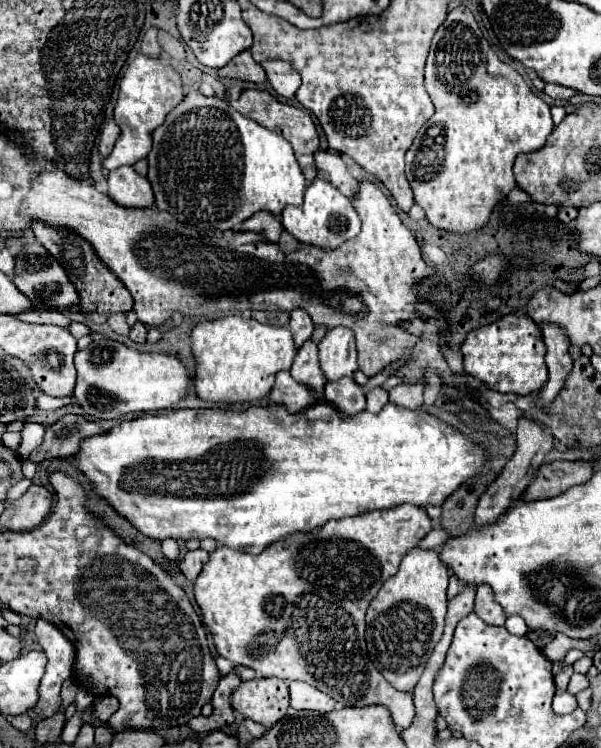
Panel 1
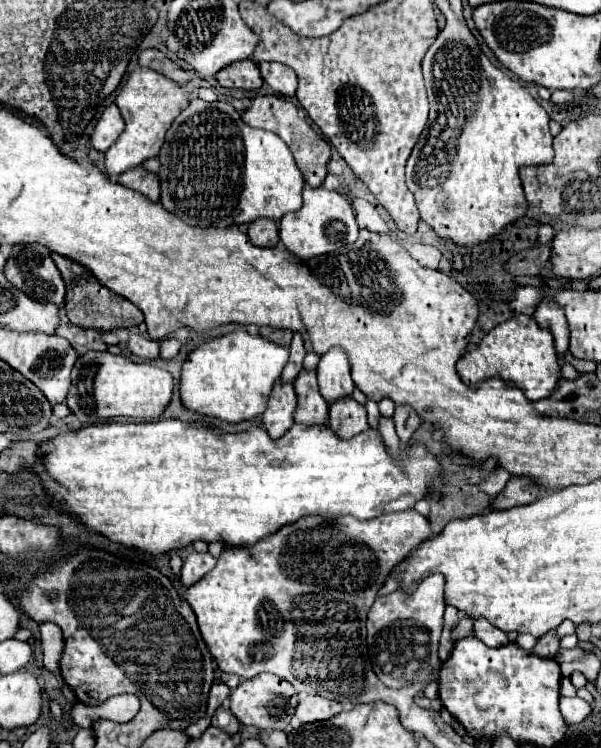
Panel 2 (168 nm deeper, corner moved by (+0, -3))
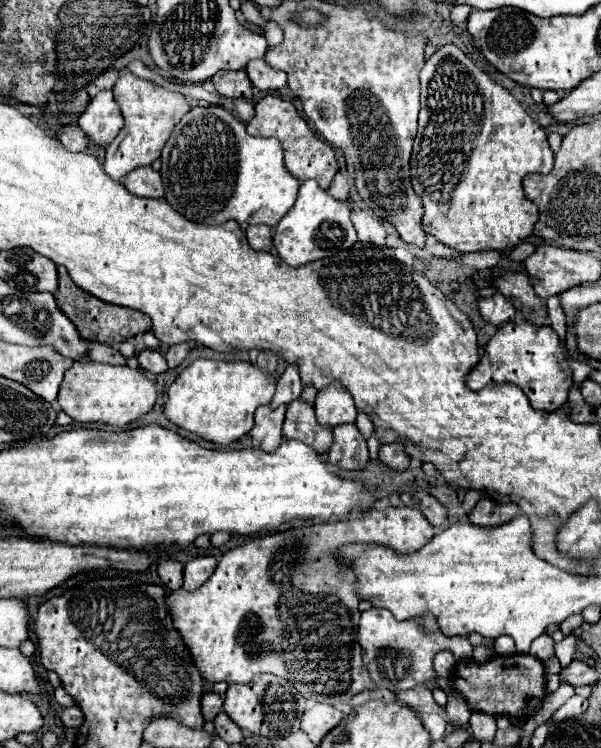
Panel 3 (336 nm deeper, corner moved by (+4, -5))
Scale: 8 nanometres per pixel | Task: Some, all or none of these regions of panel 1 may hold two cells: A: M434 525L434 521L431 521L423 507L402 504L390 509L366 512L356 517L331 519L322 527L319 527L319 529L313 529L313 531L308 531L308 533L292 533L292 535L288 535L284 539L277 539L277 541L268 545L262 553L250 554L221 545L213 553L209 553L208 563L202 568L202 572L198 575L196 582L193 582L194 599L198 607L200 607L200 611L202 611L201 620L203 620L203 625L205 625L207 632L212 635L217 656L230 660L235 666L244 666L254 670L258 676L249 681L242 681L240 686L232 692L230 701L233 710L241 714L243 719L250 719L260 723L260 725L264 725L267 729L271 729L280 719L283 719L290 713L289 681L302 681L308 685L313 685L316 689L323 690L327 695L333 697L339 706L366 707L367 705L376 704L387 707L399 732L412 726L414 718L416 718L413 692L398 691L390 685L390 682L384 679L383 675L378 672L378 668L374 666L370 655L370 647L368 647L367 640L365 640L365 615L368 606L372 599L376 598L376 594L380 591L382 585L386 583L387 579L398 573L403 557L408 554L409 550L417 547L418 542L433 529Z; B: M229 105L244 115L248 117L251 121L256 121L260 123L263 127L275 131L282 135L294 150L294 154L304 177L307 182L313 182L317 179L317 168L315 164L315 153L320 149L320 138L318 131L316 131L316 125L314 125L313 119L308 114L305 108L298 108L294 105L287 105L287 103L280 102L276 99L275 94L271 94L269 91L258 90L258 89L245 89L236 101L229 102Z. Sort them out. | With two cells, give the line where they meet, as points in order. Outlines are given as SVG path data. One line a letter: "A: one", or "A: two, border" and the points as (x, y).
A: two, border (258, 677), (278, 676), (288, 681)
B: one

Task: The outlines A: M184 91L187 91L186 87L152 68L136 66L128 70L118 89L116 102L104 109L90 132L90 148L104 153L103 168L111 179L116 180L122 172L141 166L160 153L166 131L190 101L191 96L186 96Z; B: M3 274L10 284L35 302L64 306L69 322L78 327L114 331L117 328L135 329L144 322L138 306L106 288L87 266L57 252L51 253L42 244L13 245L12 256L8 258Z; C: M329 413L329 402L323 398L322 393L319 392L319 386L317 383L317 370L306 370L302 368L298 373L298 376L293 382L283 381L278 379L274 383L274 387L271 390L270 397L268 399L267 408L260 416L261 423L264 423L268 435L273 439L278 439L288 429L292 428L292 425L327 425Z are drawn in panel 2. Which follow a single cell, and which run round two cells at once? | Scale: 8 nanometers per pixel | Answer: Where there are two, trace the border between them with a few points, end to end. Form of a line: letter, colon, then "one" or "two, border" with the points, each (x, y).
A: two, border (115, 102), (124, 126), (115, 142), (105, 153)
B: two, border (51, 253), (51, 260), (59, 271), (65, 286), (64, 305)
C: two, border (293, 383), (293, 389), (296, 394), (296, 407), (293, 412), (293, 419), (295, 421)

